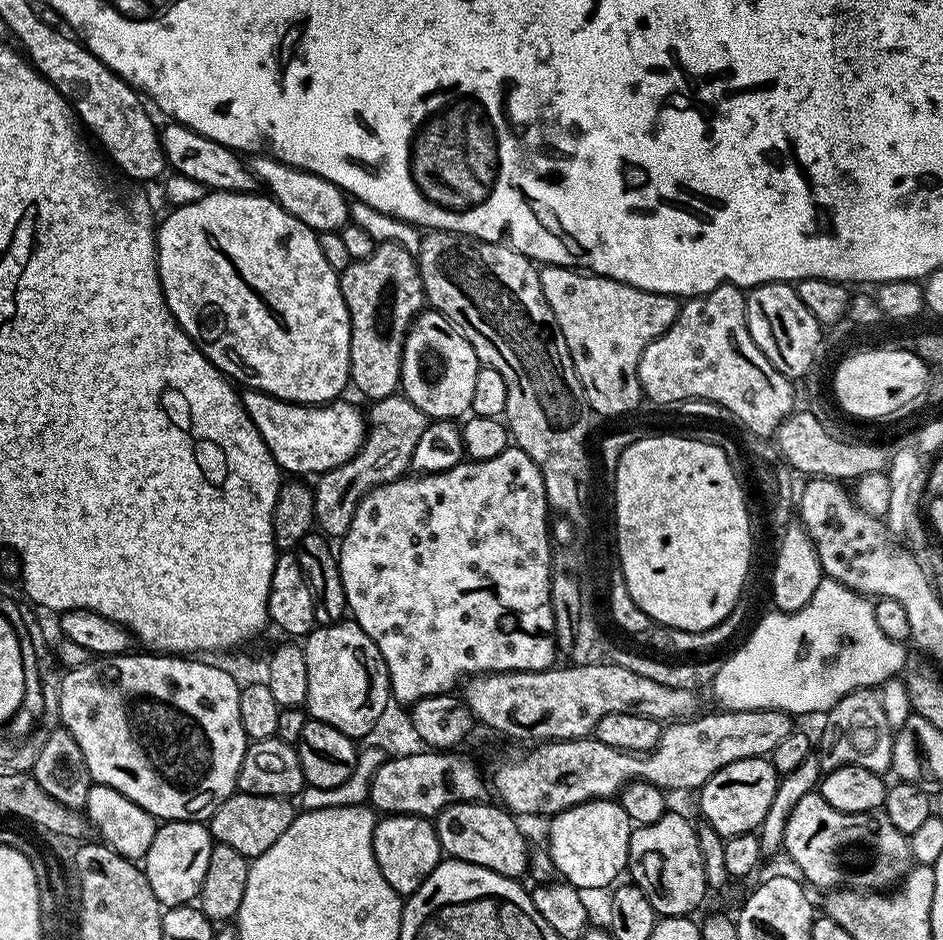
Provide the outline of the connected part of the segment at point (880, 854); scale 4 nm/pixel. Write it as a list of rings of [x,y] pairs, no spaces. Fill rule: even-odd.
[[[816,790],[806,793],[801,801],[793,807],[785,826],[783,851],[788,852],[789,858],[796,863],[797,870],[795,869],[795,871],[805,881],[869,880],[872,883],[869,885],[883,886],[888,890],[895,889],[914,864],[912,851],[908,845],[908,836],[890,822],[885,811],[843,812],[834,810],[834,806],[830,806],[830,802],[823,800],[819,791]]]

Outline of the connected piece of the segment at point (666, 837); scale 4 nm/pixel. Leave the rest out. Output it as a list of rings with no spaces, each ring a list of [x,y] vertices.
[[[675,810],[664,813],[658,822],[633,827],[630,834],[627,875],[646,894],[650,906],[661,917],[688,916],[709,891],[702,850],[698,850],[697,825]]]

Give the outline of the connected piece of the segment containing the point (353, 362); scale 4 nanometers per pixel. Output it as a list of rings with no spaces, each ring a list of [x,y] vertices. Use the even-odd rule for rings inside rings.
[[[377,243],[374,254],[370,254],[370,258],[362,258],[361,260],[353,260],[348,265],[346,271],[339,273],[340,289],[342,290],[342,298],[348,307],[348,313],[352,321],[350,322],[350,370],[348,371],[350,377],[351,387],[357,388],[364,396],[369,396],[369,401],[375,402],[393,395],[400,386],[400,371],[402,370],[402,358],[404,357],[404,339],[408,337],[408,328],[412,324],[413,319],[420,315],[422,309],[426,304],[426,297],[424,294],[424,283],[420,280],[420,270],[418,267],[418,260],[413,253],[406,251],[403,246],[395,243]]]

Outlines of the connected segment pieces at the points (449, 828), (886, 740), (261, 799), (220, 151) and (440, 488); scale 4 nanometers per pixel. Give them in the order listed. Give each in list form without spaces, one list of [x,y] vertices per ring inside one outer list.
[[[489,802],[449,804],[434,818],[438,842],[445,857],[494,870],[503,876],[520,878],[528,871],[530,844],[524,841],[513,813]]]
[[[855,688],[828,709],[823,720],[824,729],[820,732],[820,740],[818,736],[818,757],[825,773],[851,764],[881,774],[891,769],[894,732],[887,725],[879,691]]]
[[[237,791],[207,821],[208,830],[212,834],[213,841],[217,844],[231,846],[238,850],[238,854],[255,858],[261,856],[282,834],[286,834],[286,826],[298,815],[297,809],[292,809],[293,801],[283,796],[259,796],[258,794],[246,794]]]
[[[168,122],[165,125],[160,128],[160,141],[167,167],[175,175],[194,178],[194,182],[202,182],[205,190],[214,192],[257,191],[257,178],[239,151],[226,147],[222,142],[214,142],[184,124]]]
[[[509,446],[494,458],[469,459],[444,472],[408,474],[389,484],[371,488],[358,502],[358,510],[354,510],[354,522],[350,522],[350,530],[339,544],[338,563],[348,612],[356,625],[370,638],[370,642],[378,646],[378,654],[382,654],[386,662],[392,683],[391,699],[395,703],[397,700],[400,704],[411,706],[427,696],[443,696],[451,693],[456,683],[459,685],[465,678],[485,672],[537,672],[557,663],[556,627],[550,606],[553,549],[550,543],[550,509],[542,474],[538,466],[534,466],[530,454],[521,448]]]

